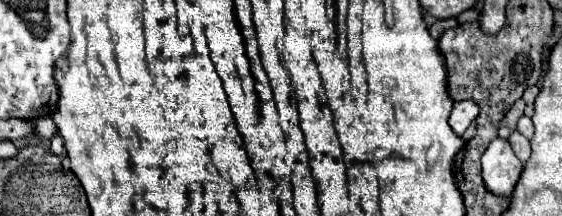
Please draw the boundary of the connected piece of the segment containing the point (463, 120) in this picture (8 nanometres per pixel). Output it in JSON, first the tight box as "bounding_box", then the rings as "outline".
{"bounding_box":[449,100,479,136],"outline":[[[471,100],[455,102],[453,104],[453,112],[449,116],[449,126],[453,128],[453,132],[457,136],[463,136],[465,130],[469,128],[469,124],[477,118],[477,114],[479,114],[479,106],[473,104]]]}

